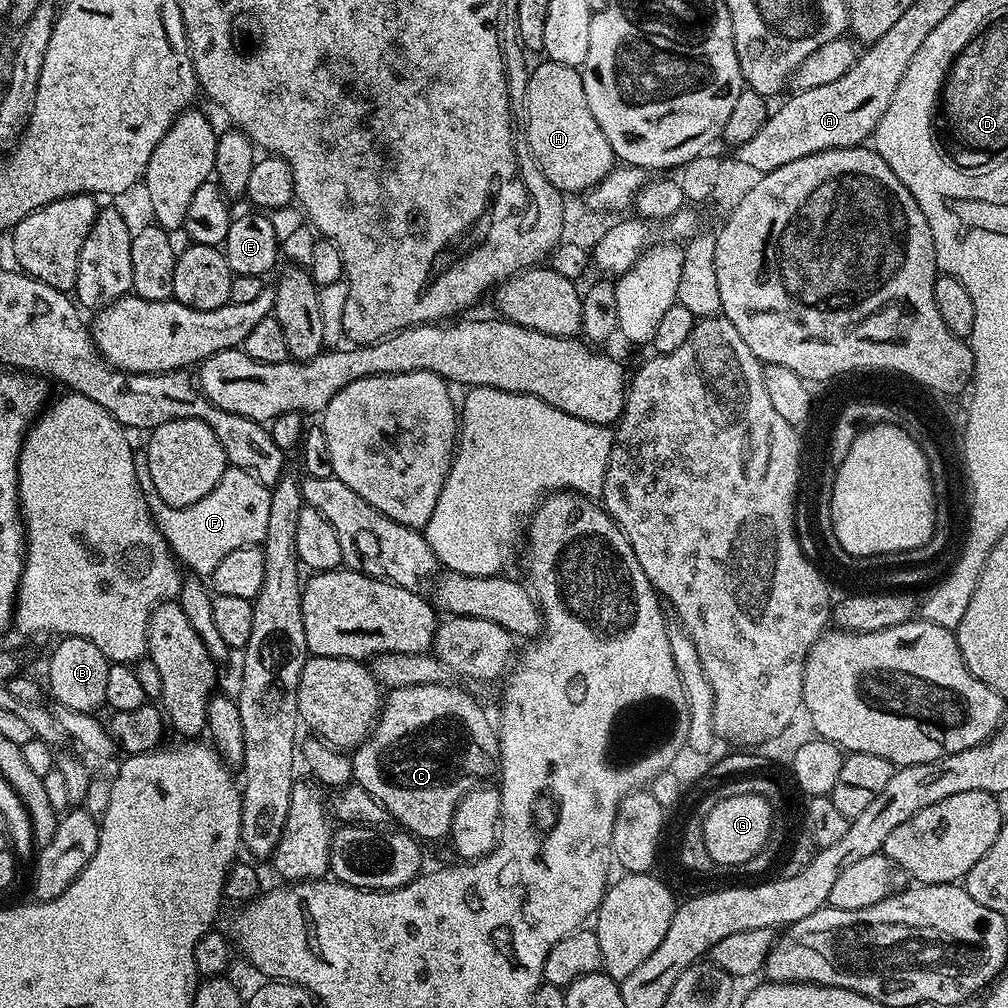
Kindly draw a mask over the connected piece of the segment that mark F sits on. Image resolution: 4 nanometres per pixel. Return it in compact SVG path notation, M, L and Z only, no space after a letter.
M147 451L135 453L134 470L152 520L172 549L172 555L185 569L188 567L192 571L189 573L200 578L211 577L212 571L216 569L218 562L222 562L222 558L226 558L226 554L231 554L242 546L263 545L266 522L270 518L270 488L269 485L258 482L258 478L250 478L246 470L231 466L225 468L222 478L218 478L218 486L214 486L214 490L210 490L206 498L198 498L198 502L181 508L164 504L158 490L154 490L154 482L150 482Z

